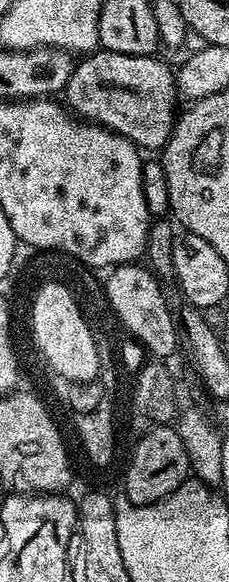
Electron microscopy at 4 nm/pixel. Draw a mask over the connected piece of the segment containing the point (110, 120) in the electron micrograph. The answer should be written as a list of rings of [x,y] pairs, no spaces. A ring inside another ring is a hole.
[[[103,50],[85,55],[70,74],[70,82],[62,93],[63,103],[79,119],[100,124],[103,128],[108,128],[132,141],[141,150],[163,149],[172,137],[172,129],[175,128],[178,119],[178,108],[176,112],[178,93],[173,69],[171,67],[168,69],[162,61],[156,59],[155,55],[135,56],[134,54],[118,54]]]

